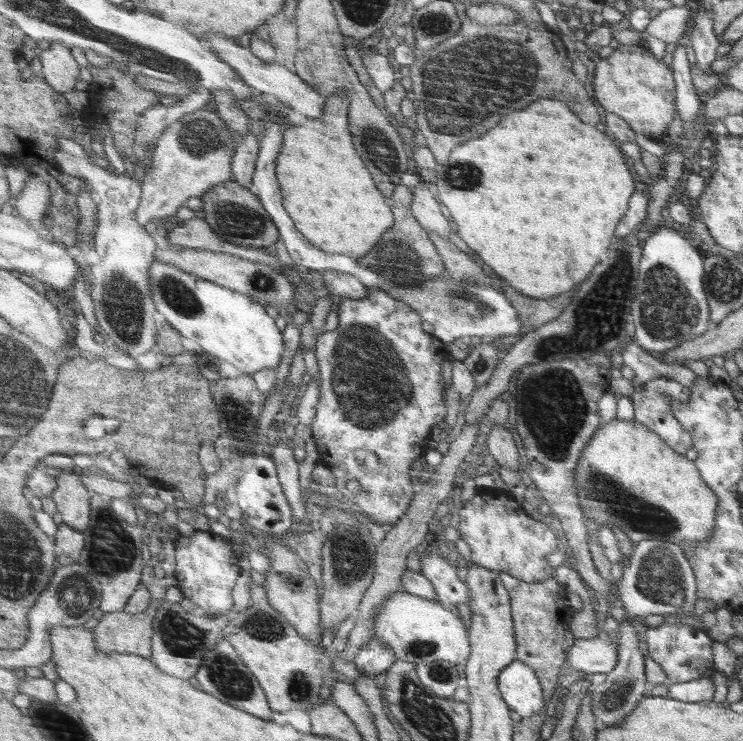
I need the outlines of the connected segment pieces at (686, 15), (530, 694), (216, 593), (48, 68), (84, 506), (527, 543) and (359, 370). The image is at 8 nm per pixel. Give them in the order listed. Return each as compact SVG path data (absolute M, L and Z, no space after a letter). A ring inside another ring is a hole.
M685 5L675 6L660 11L658 16L651 18L645 31L666 43L677 42L686 34L690 22L690 10Z
M516 658L499 675L498 688L517 718L530 718L542 712L544 693L540 678L530 665Z
M211 529L195 530L190 537L178 536L175 540L175 559L177 565L174 577L183 598L196 604L200 614L223 618L232 615L231 610L235 606L232 594L237 584L236 578L240 574L240 566L232 546L225 538L214 534Z
M53 43L41 54L43 75L61 93L72 92L82 78L80 64L72 54L72 48L62 43Z
M64 472L59 478L58 489L52 497L66 524L85 532L93 518L93 497L81 479L81 472Z
M478 494L468 502L464 502L463 507L455 518L456 528L460 531L460 538L468 544L471 552L471 561L477 565L506 572L523 580L524 582L540 582L552 577L553 568L547 564L545 559L548 554L556 550L556 544L560 541L556 540L554 532L546 526L546 522L538 522L534 518L530 518L528 514L522 512L520 503L516 504L514 500L510 500L506 494Z
M368 287L367 295L358 300L339 299L336 304L336 311L338 315L338 326L336 326L336 329L321 333L315 341L315 354L319 364L321 381L319 384L317 411L310 427L319 454L318 460L334 474L336 486L343 497L352 500L356 506L360 506L362 512L368 514L370 518L374 518L376 523L388 528L405 514L412 497L418 492L412 485L410 468L414 468L414 464L418 464L418 457L426 454L427 449L434 445L430 437L434 436L434 428L438 428L438 424L446 424L446 420L450 420L450 400L446 399L446 392L450 392L450 387L446 388L446 361L449 360L448 356L454 349L443 344L434 334L428 334L422 328L422 316L410 305L395 299L393 296L390 296L389 292L383 291L380 288ZM348 480L358 481L360 490L357 494L347 489Z

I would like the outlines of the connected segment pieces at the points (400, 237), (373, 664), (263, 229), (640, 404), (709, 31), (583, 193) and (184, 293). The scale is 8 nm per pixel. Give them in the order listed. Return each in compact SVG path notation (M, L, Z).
M398 185L391 194L391 204L394 205L396 222L385 235L375 244L368 254L358 258L366 267L372 267L380 273L382 279L392 280L396 285L420 285L423 280L438 280L445 271L444 261L437 252L432 238L421 228L420 222L413 216L413 191L406 185Z
M374 637L357 652L356 658L352 660L362 675L375 674L381 676L388 670L397 658L394 651L389 649L382 641Z
M234 181L215 184L199 197L202 201L204 221L210 226L218 239L243 248L272 248L280 239L280 230L273 224L272 218L265 212L253 189L244 188Z
M658 377L643 383L637 378L634 378L632 384L633 393L629 397L632 399L634 407L634 418L646 428L656 432L670 448L674 449L674 452L685 455L686 452L692 448L693 438L690 438L691 433L686 430L681 424L681 421L676 420L676 418L672 416L665 395L669 394L674 400L684 403L689 401L691 395L690 389L682 386L679 382L666 377Z
M704 8L698 9L694 16L692 24L692 32L690 32L689 42L694 49L696 56L696 65L700 70L704 70L704 74L711 75L711 62L716 59L716 50L721 42L718 40L717 34L714 32L712 20L708 18L708 11Z
M538 100L538 104L530 104L530 108L524 108L520 112L514 112L514 116L506 116L494 132L486 132L486 136L480 136L478 140L470 140L462 144L462 148L454 150L454 156L450 156L450 164L436 165L436 182L432 189L454 225L454 232L474 250L498 276L502 276L512 288L526 296L545 299L551 297L554 292L562 294L568 292L574 284L586 280L586 276L596 268L600 260L608 256L608 246L614 234L616 224L628 210L628 198L636 192L632 172L628 166L624 166L624 156L614 140L610 140L606 134L598 132L594 126L584 124L572 114L566 104L560 100Z
M155 260L148 271L148 288L156 310L163 314L183 337L192 339L205 354L226 368L235 368L241 374L253 375L263 368L276 368L281 364L285 342L274 320L246 293L222 287L188 274L180 267Z

